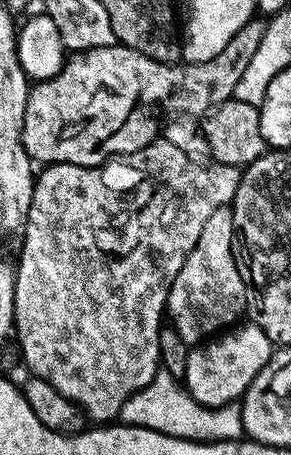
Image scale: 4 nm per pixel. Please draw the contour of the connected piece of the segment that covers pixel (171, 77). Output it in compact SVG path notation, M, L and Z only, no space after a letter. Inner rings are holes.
M263 17L249 18L246 25L234 32L226 48L205 62L159 62L134 48L119 44L73 53L55 76L36 82L29 89L22 124L22 144L36 164L65 162L75 166L101 166L118 154L138 152L154 141L152 114L148 106L165 106L176 116L204 116L233 97L238 80L242 80L242 72L246 72L254 52L258 52L258 44L262 44L262 36L266 36L267 27L268 22Z

